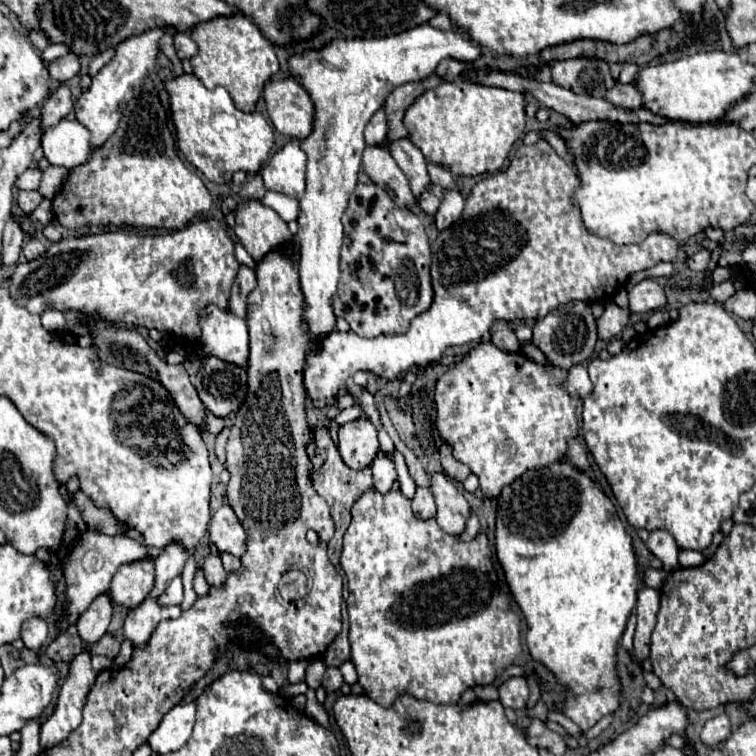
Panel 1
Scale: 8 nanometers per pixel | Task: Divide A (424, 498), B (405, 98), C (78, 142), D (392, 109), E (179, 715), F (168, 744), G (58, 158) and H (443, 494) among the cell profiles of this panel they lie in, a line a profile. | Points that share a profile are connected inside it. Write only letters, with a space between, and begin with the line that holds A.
A
B D
C G
E F
H

